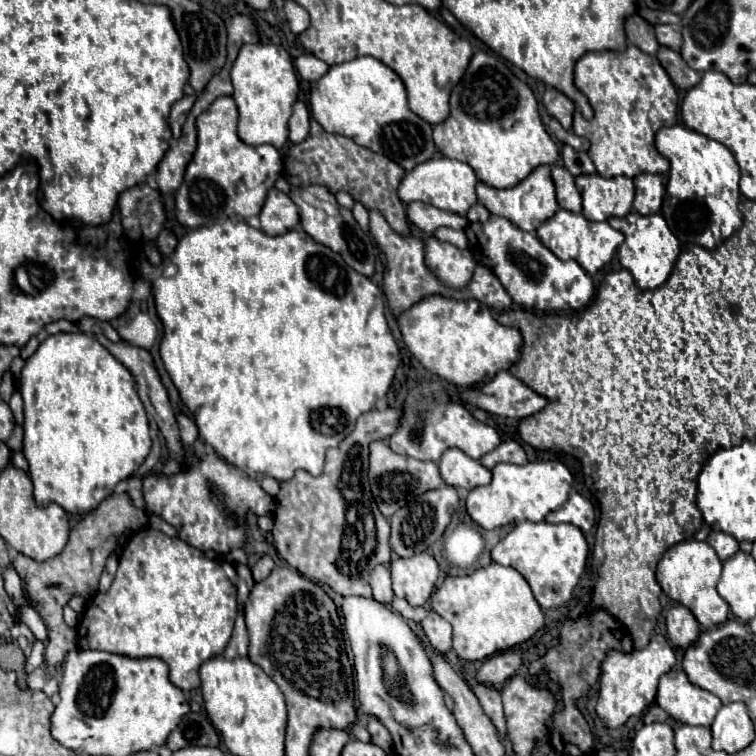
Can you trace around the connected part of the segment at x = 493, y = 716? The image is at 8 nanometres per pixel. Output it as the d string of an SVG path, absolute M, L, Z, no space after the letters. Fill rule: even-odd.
M474 684L472 692L476 694L476 698L480 700L486 716L492 720L492 724L496 726L498 734L506 732L506 720L504 720L504 712L502 712L502 700L500 700L500 692L494 690L488 684Z

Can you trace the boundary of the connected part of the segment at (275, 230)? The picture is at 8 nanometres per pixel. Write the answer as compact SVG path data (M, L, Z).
M272 188L268 192L266 204L260 212L260 224L268 236L284 234L284 232L288 232L300 224L298 206L290 200L288 194Z

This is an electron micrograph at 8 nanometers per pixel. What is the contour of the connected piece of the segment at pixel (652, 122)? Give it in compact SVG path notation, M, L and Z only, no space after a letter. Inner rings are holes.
M628 46L624 52L586 52L576 62L574 84L588 96L594 108L590 126L578 136L586 136L592 142L588 154L600 176L612 178L624 174L632 178L640 172L668 172L670 164L658 154L654 136L660 126L678 122L678 94L666 70L654 56L648 56L634 46Z

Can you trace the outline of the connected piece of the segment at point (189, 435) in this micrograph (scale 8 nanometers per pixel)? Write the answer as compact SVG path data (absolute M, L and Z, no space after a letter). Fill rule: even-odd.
M186 414L178 416L178 428L180 428L180 440L184 446L190 446L198 438L198 428L196 428L194 420L188 418Z

